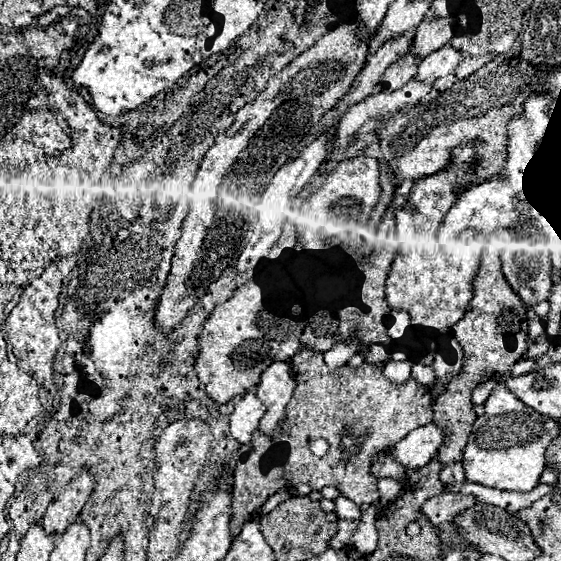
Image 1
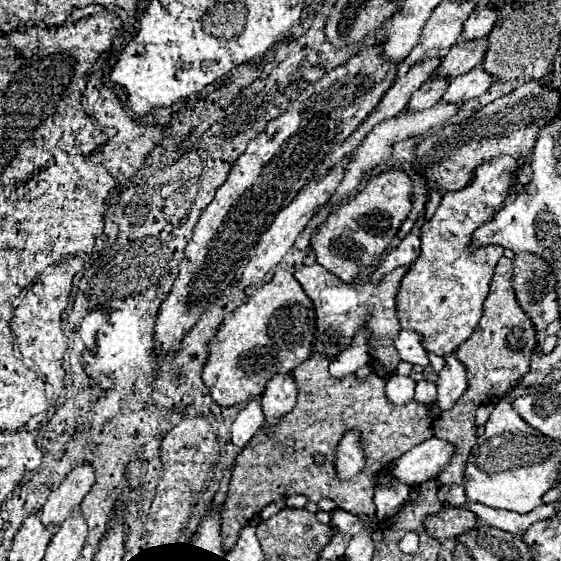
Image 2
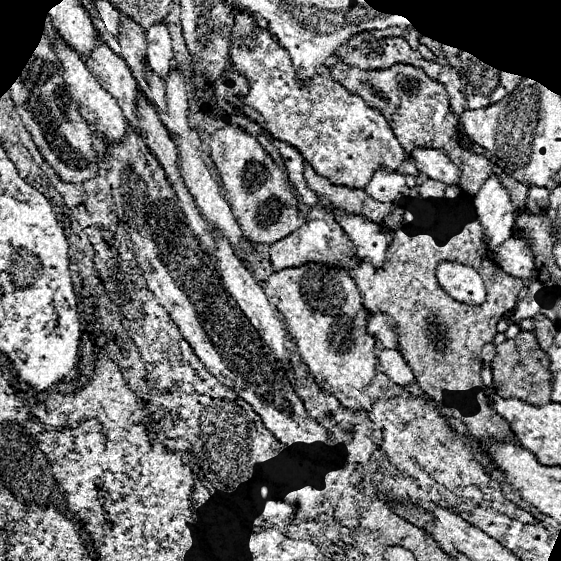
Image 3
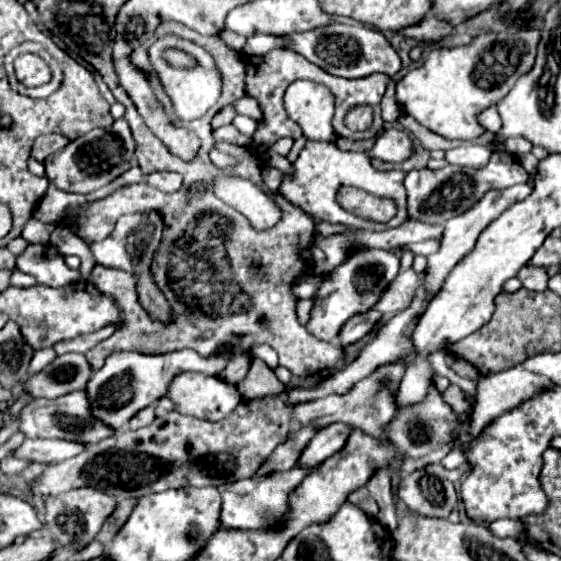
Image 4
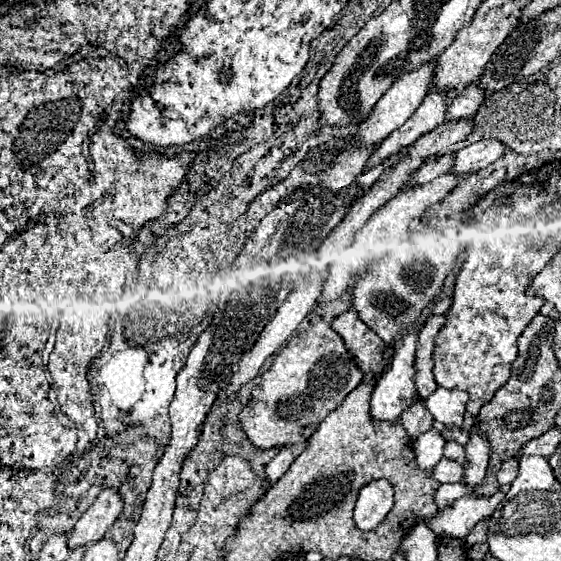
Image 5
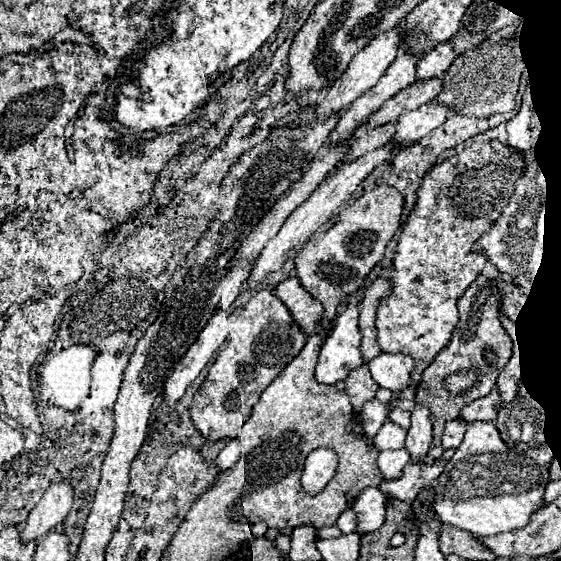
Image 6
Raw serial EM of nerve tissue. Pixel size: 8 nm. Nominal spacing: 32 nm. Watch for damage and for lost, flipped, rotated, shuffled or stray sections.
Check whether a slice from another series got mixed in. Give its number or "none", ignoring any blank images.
4

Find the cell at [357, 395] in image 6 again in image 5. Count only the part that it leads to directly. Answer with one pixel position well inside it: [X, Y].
[416, 420]

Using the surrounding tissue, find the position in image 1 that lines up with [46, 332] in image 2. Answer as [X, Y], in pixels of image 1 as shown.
[40, 335]

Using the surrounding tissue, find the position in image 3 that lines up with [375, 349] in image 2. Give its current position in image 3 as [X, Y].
[372, 222]

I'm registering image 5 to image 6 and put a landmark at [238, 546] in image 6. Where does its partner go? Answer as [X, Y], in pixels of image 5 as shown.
[288, 553]

